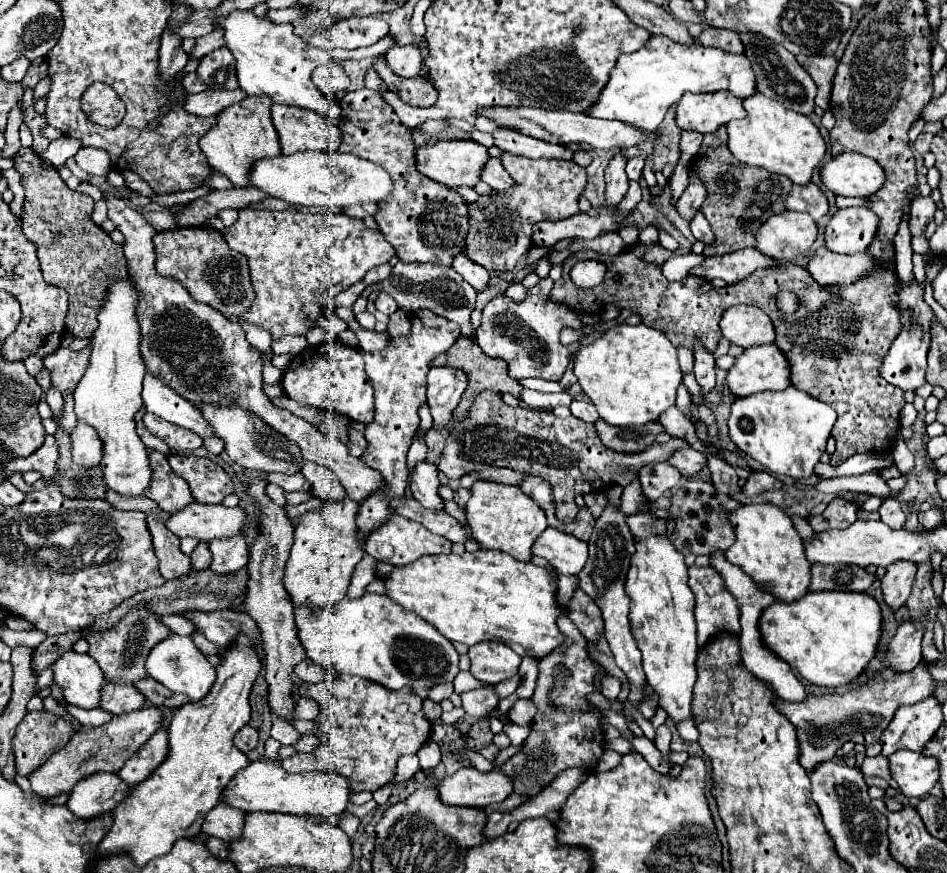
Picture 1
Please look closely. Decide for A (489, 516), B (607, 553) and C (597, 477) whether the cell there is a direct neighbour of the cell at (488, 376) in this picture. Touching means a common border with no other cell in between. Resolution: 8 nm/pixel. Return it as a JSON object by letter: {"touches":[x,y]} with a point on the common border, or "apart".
{"A":"apart","B":"apart","C":{"touches":[476,397]}}

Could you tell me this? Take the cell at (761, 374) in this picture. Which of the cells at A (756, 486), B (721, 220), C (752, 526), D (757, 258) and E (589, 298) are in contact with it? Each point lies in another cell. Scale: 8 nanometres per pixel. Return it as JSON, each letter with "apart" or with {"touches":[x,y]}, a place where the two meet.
{"A":"apart","B":"apart","C":"apart","D":"apart","E":{"touches":[788,361]}}

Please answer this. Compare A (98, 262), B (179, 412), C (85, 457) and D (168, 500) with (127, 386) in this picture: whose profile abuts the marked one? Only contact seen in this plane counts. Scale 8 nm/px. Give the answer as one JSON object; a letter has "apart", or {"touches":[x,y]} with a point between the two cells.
{"A":{"touches":[102,305]},"B":{"touches":[141,389]},"C":{"touches":[97,435]},"D":{"touches":[152,474]}}

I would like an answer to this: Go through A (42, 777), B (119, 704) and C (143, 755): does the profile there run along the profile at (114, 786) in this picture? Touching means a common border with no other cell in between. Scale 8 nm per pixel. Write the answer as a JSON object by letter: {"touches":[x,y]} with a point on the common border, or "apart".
{"A":{"touches":[90,775]},"B":"apart","C":{"touches":[123,781]}}

